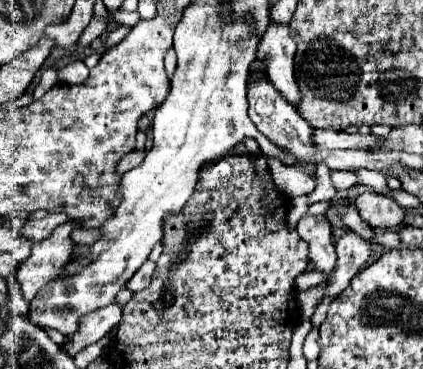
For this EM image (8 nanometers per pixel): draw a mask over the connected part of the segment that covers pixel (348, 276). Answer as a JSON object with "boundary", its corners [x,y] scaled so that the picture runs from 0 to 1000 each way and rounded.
{"boundary":[[[823,629],[809,645],[799,645],[794,656],[794,688],[799,688],[799,710],[794,710],[794,732],[785,737],[785,753],[775,759],[766,808],[757,813],[757,829],[747,835],[747,846],[738,851],[733,873],[738,889],[752,889],[766,862],[771,862],[771,840],[780,829],[780,818],[804,802],[804,791],[813,791],[827,770],[827,759],[846,743],[846,732],[865,715],[865,705],[879,688],[879,672],[870,661],[870,650],[861,650],[851,634],[842,629]]]}

